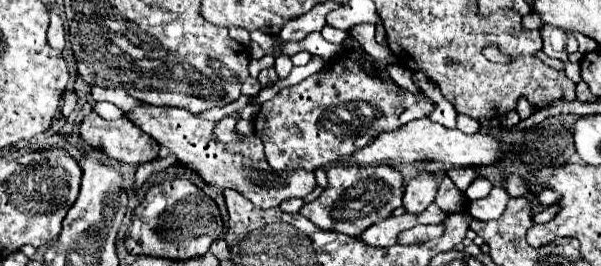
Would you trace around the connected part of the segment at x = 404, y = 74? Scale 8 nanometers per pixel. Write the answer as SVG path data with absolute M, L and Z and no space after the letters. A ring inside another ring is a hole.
M389 63L389 65L395 65L395 67L391 67L391 71L387 71L389 77L391 77L393 81L397 81L401 87L411 89L415 95L419 95L419 93L417 93L417 87L415 87L413 81L411 81L411 71L405 69L405 67L401 67L401 65L397 65L397 63Z

